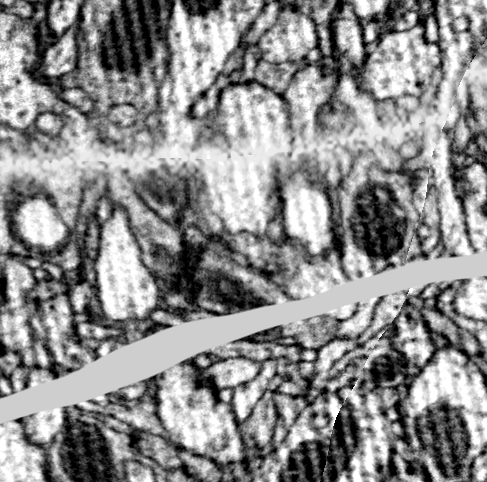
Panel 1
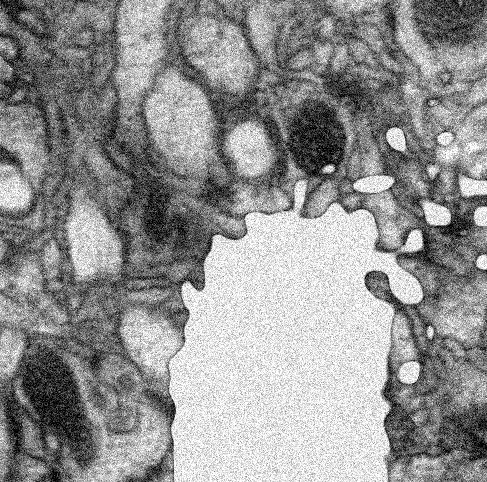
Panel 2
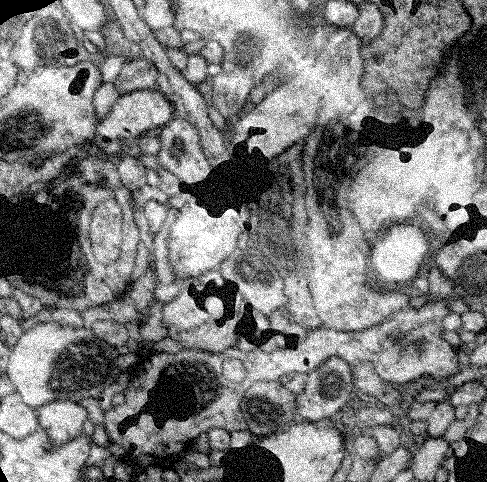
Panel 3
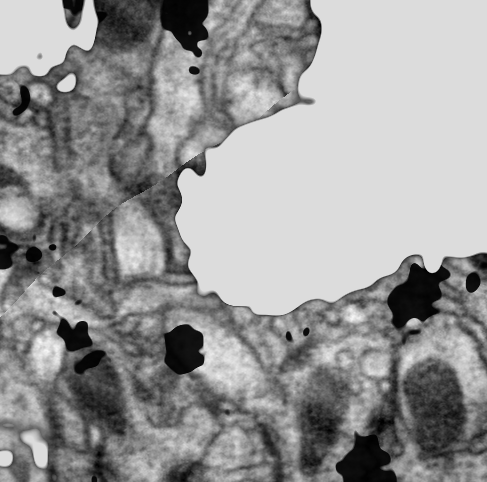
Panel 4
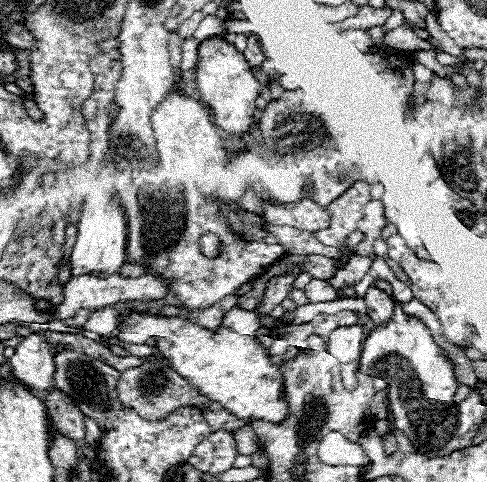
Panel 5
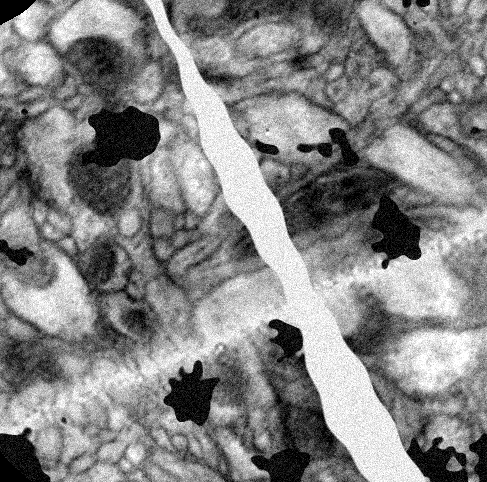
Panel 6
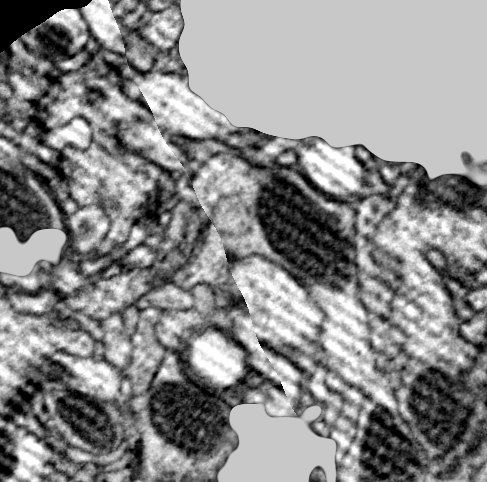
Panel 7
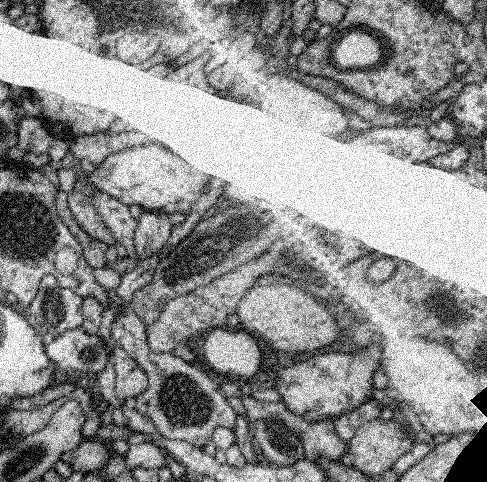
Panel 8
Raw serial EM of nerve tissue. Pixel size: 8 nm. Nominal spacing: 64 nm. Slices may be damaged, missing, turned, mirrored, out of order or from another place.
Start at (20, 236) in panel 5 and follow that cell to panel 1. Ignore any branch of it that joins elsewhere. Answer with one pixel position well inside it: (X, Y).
(52, 320)

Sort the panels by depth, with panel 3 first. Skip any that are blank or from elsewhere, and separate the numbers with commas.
3, 6, 8, 1, 2, 4, 5, 7

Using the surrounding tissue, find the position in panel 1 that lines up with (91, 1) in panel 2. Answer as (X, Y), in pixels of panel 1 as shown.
(135, 81)

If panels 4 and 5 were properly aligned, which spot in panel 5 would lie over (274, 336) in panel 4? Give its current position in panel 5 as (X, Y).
(242, 317)

